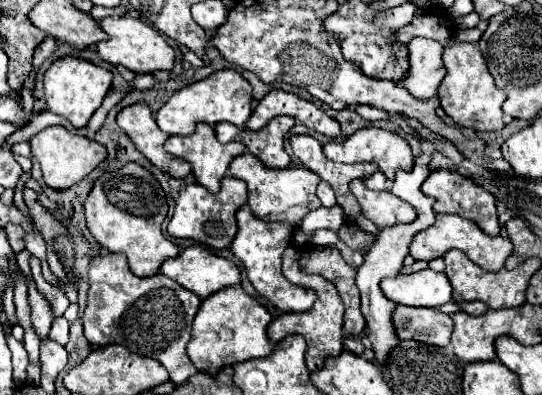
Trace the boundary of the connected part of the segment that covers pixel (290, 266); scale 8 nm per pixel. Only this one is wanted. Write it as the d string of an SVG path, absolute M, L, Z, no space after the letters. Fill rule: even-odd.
M290 245L284 255L282 255L282 273L284 277L290 281L290 283L296 283L300 287L308 287L308 289L314 289L318 299L314 303L314 307L310 311L304 311L304 313L282 313L278 315L270 325L268 325L268 337L272 343L278 343L280 339L288 337L288 335L302 335L308 343L308 353L306 353L306 365L310 371L316 371L322 367L322 359L328 357L328 355L338 355L342 351L342 315L344 315L344 303L336 291L336 287L320 277L320 275L308 275L304 273L300 267L298 267L298 259L300 259L300 251L298 247Z

